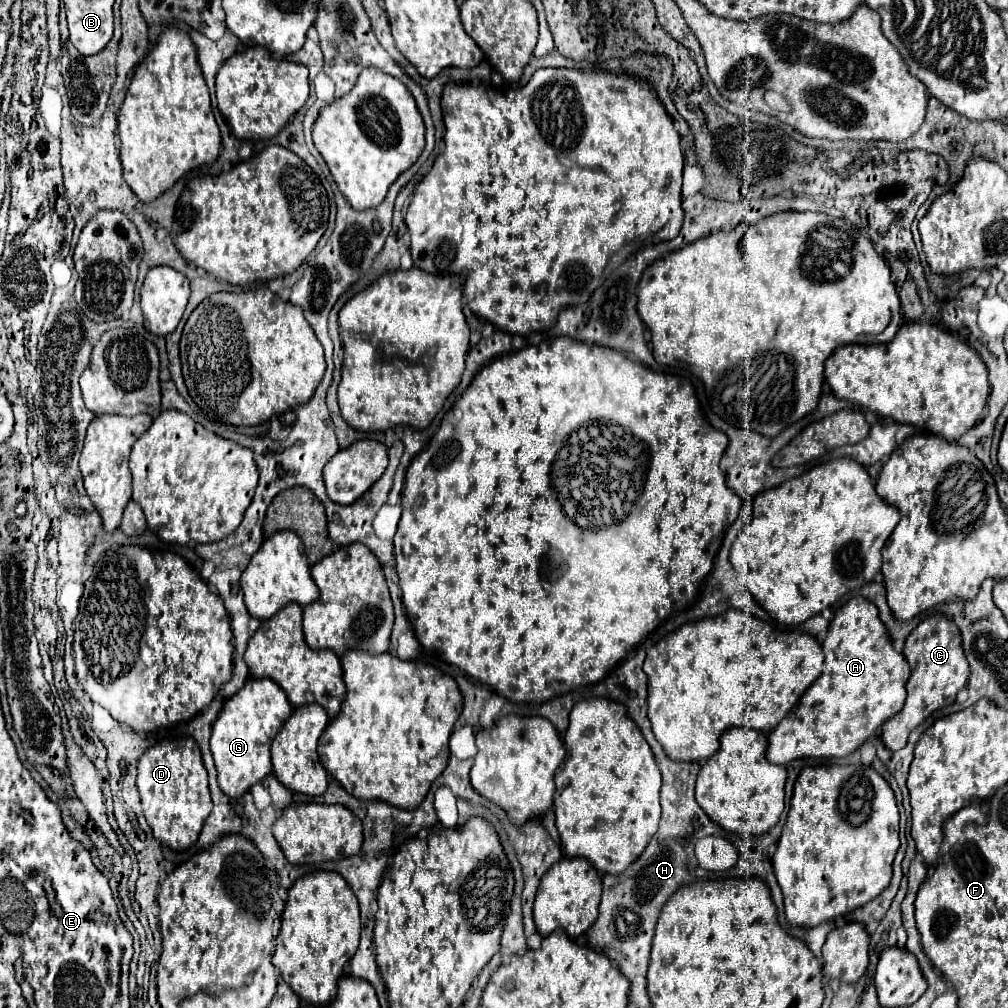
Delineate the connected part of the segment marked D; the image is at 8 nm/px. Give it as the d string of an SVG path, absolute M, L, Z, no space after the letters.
M178 737L152 745L138 763L136 783L142 811L154 837L174 851L184 851L194 845L212 811L208 775L202 765L198 743L192 737Z

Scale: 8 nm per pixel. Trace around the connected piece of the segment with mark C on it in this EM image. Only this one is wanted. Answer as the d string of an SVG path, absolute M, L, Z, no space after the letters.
M936 613L924 619L922 623L918 623L918 627L910 633L904 645L904 657L912 669L912 675L906 685L908 697L906 697L904 709L882 725L882 741L890 751L902 749L906 745L910 731L918 727L928 715L932 715L940 707L954 703L956 693L962 687L966 687L966 681L970 675L968 659L962 649L960 629L956 629L956 623L942 613Z

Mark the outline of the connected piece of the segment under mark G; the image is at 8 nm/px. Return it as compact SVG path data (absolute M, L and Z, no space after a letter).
M250 677L244 687L224 703L212 725L210 747L218 769L218 785L228 797L242 797L254 783L260 783L272 773L270 745L280 725L288 719L288 713L292 713L292 705L286 693L268 677Z

